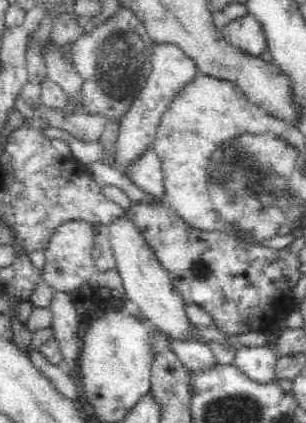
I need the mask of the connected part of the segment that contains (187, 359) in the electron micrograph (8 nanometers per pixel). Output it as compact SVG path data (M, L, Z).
M173 340L172 350L190 372L202 372L218 365L212 354L212 348L204 341Z

